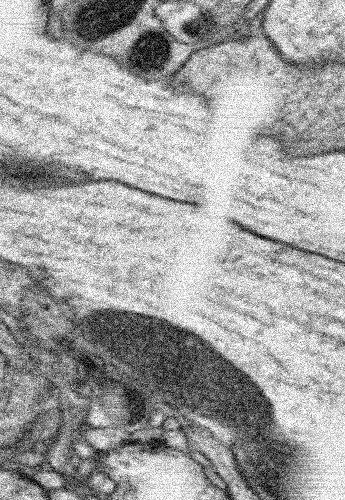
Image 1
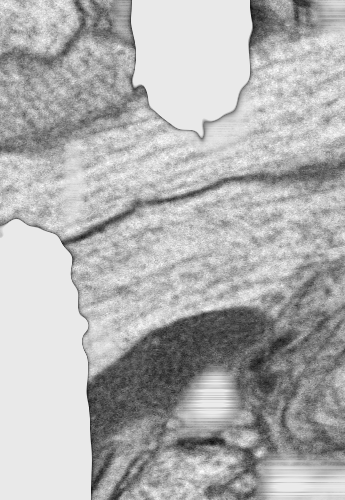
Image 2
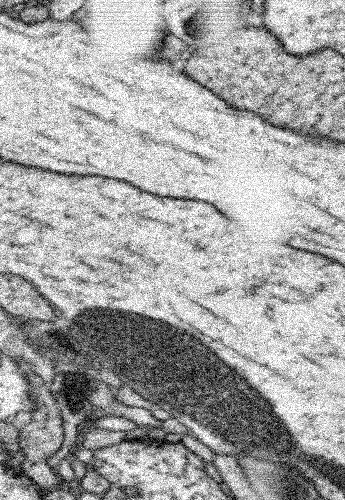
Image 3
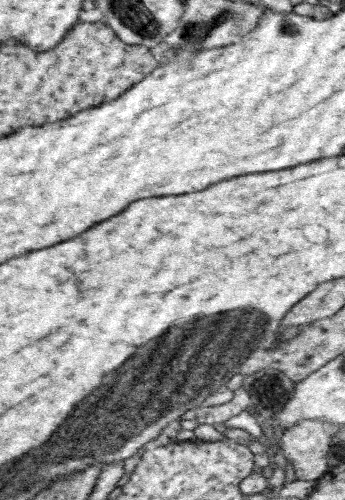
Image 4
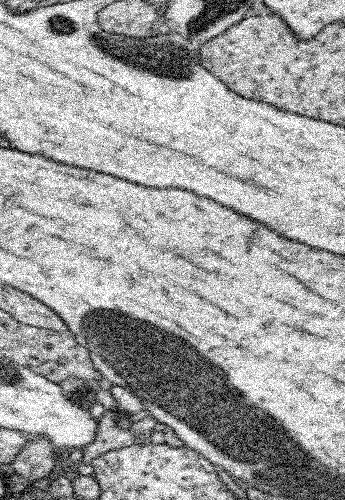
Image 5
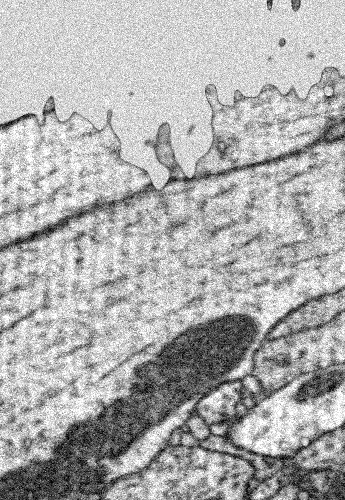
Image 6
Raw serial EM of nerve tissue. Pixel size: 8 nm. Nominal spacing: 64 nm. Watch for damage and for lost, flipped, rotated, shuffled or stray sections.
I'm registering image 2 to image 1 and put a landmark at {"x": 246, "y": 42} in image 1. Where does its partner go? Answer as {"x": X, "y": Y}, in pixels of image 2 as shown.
{"x": 98, "y": 42}

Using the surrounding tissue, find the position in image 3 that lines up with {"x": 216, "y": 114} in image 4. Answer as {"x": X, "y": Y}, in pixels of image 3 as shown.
{"x": 128, "y": 114}

